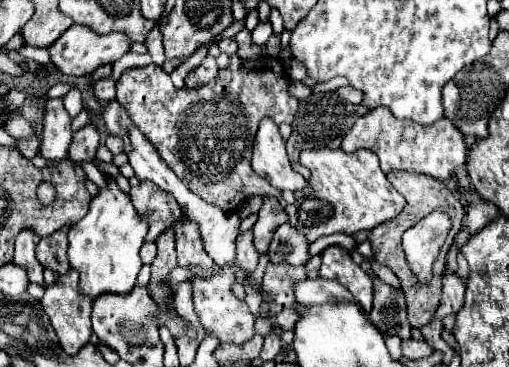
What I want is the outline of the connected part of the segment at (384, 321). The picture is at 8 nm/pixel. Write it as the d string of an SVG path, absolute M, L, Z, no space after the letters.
M379 277L373 279L373 289L375 299L373 299L373 311L369 313L373 325L385 335L399 335L401 339L409 339L411 325L407 321L405 311L405 293L383 283Z

